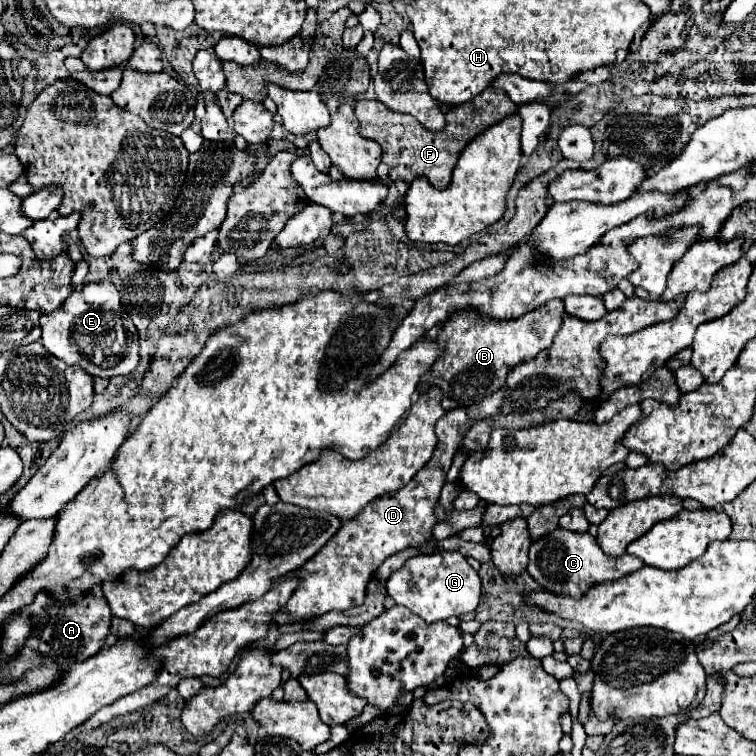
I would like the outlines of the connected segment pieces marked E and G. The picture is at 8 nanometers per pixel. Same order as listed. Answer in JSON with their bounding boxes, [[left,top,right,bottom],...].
[[41,281,139,377],[387,551,481,621]]

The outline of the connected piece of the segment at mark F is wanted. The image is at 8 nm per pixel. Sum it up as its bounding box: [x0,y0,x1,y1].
[355,89,517,189]

